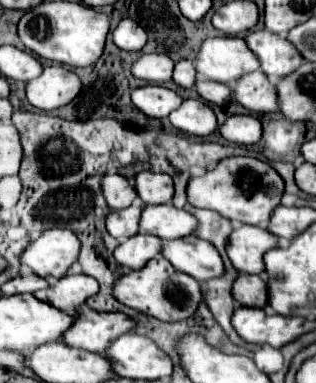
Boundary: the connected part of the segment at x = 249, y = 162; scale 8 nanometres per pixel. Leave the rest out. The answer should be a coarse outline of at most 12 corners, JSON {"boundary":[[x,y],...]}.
{"boundary":[[232,156],[188,184],[188,202],[242,224],[266,224],[282,176]]}

